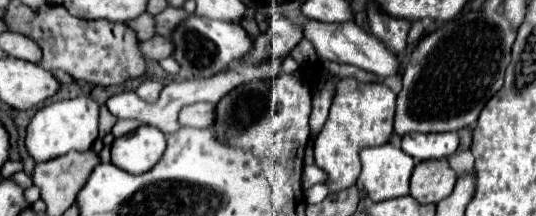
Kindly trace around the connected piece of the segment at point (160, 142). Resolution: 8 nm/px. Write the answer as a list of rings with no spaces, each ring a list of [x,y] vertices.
[[[139,126],[137,130],[115,138],[111,146],[111,162],[131,174],[151,170],[163,156],[167,136],[153,126]]]

